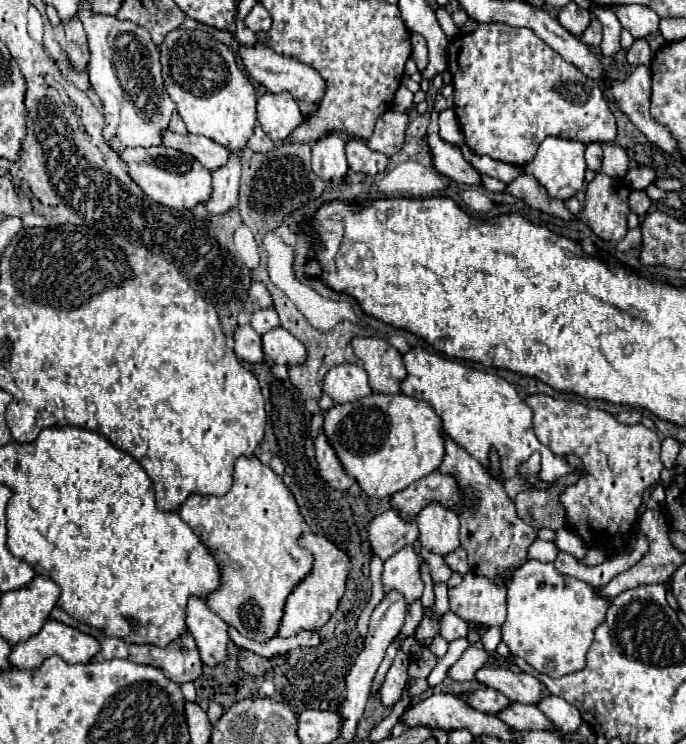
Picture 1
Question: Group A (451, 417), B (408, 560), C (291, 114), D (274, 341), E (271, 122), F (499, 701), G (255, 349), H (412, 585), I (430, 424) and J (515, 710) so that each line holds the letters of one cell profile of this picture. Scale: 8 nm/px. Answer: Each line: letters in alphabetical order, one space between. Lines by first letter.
A
B H
C E
D
F
G
I
J

